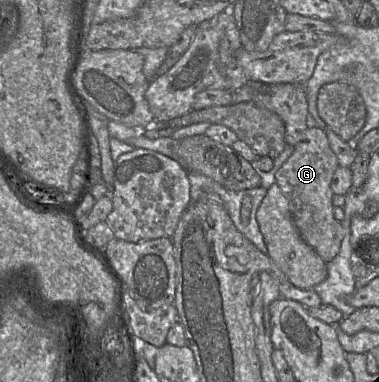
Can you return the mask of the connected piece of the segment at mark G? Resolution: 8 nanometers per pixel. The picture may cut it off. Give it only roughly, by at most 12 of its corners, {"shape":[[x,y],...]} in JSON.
{"shape":[[307,128],[275,174],[301,238],[326,263],[344,230],[327,135]]}

